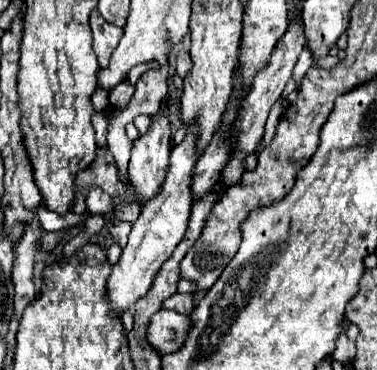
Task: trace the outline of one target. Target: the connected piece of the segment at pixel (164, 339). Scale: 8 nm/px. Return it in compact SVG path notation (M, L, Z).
M159 310L151 316L147 326L147 342L161 354L177 352L189 330L189 316L177 314L173 310Z

